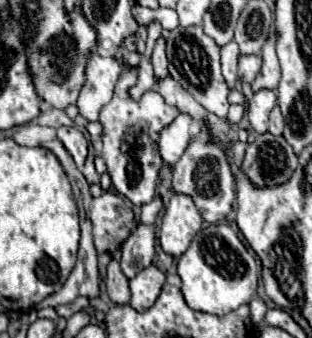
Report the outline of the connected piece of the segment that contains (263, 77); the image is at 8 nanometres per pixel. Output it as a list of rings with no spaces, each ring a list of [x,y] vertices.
[[[272,33],[268,37],[268,41],[264,43],[264,49],[262,49],[262,71],[254,79],[252,89],[254,91],[258,91],[262,87],[276,89],[278,81],[280,81],[280,65],[278,65],[278,57],[276,57],[276,33]]]

